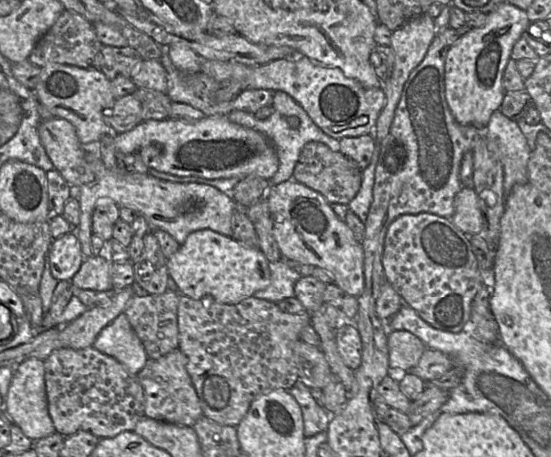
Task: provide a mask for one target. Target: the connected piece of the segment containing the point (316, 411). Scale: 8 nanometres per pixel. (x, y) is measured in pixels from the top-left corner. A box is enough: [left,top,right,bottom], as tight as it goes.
[289,380,331,437]

